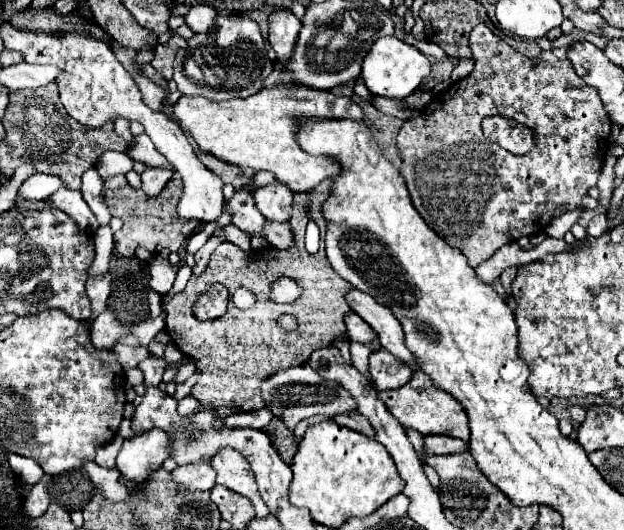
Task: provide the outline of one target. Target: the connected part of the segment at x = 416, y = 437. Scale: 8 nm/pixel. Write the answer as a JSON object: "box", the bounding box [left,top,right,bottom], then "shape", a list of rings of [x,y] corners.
{"box":[405,428,426,463],"shape":[[[405,428],[405,432],[407,432],[407,436],[409,436],[409,440],[413,444],[415,451],[419,456],[419,459],[422,463],[425,463],[426,456],[423,452],[424,436],[415,430],[409,430],[409,428]]]}

